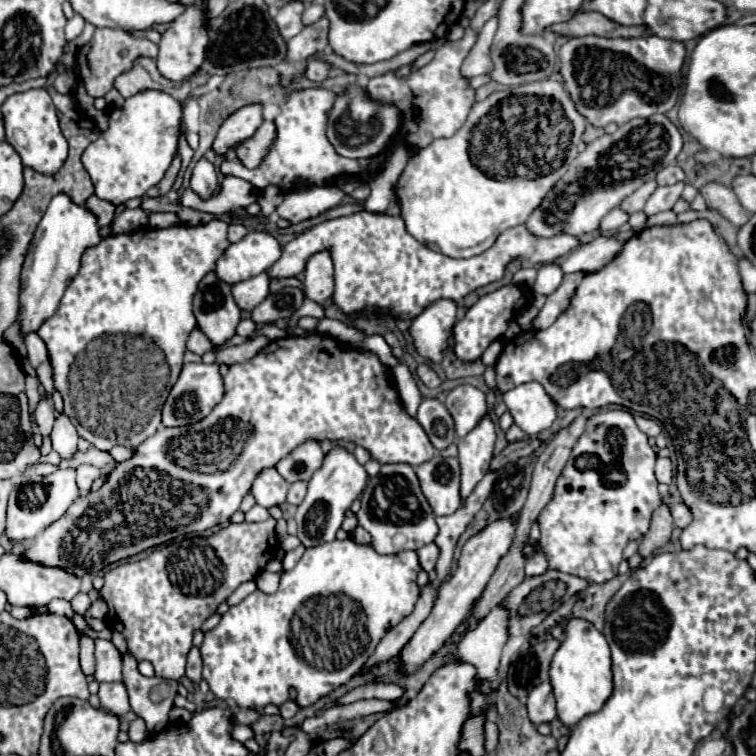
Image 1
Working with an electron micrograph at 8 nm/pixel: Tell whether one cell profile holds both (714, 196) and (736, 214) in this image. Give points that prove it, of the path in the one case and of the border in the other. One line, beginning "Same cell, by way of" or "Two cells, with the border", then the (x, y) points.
Same cell, by way of (725, 206)

